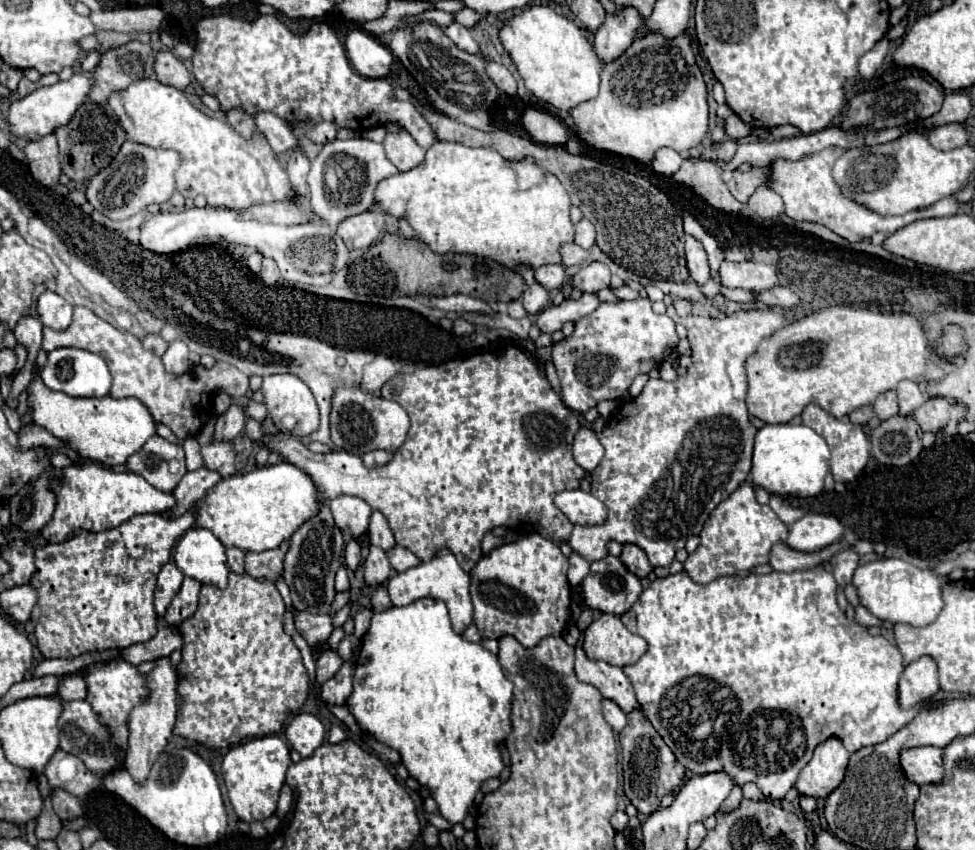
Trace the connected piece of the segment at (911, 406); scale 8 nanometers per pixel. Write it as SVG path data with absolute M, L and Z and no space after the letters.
M902 380L896 388L898 392L898 400L900 400L900 414L906 416L912 410L916 410L918 406L922 406L926 402L926 396L922 394L922 390L918 388L918 384L914 380Z

